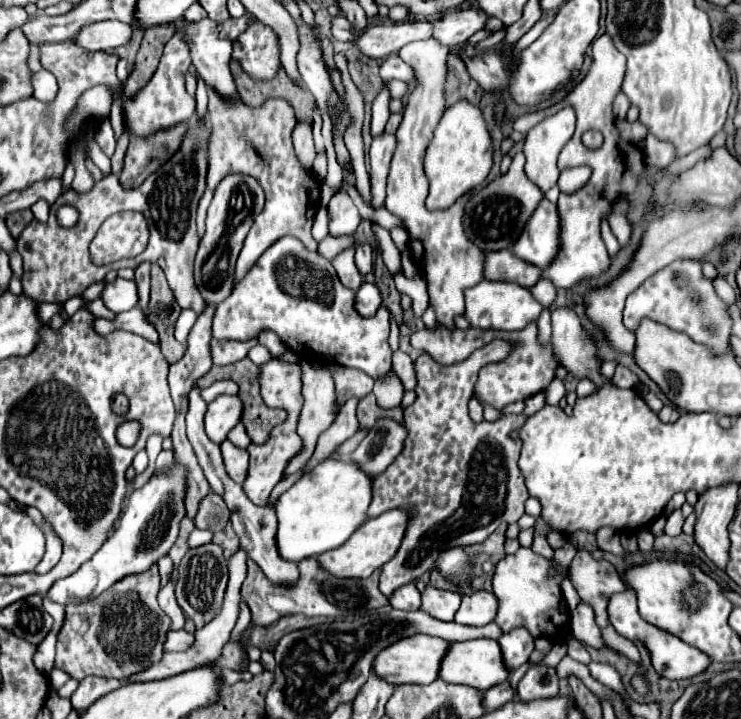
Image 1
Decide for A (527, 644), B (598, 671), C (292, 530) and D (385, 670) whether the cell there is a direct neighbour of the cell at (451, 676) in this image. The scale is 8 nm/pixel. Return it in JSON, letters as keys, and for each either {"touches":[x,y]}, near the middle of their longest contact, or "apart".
{"A":{"touches":[501,657]},"B":"apart","C":"apart","D":{"touches":[441,661]}}

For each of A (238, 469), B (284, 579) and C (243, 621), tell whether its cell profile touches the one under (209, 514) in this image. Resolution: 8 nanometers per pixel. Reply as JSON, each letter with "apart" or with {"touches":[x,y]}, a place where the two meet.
{"A":"apart","B":{"touches":[223,502]},"C":"apart"}

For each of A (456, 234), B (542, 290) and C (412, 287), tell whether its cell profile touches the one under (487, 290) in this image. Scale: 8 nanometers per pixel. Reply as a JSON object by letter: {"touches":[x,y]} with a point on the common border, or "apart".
{"A":{"touches":[464,292]},"B":{"touches":[535,298]},"C":"apart"}

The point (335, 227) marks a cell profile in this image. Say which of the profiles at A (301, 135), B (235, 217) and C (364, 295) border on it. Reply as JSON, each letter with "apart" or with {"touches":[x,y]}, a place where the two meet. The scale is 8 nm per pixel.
{"A":"apart","B":"apart","C":"apart"}

